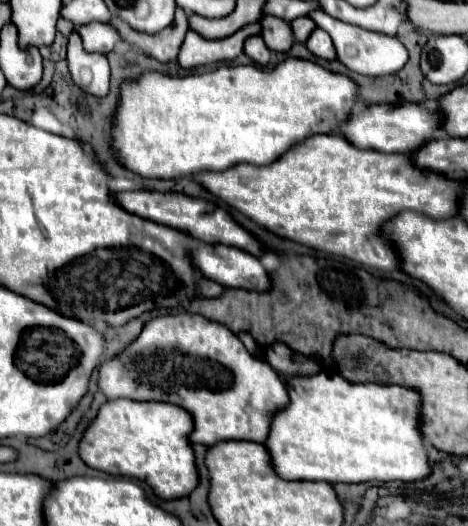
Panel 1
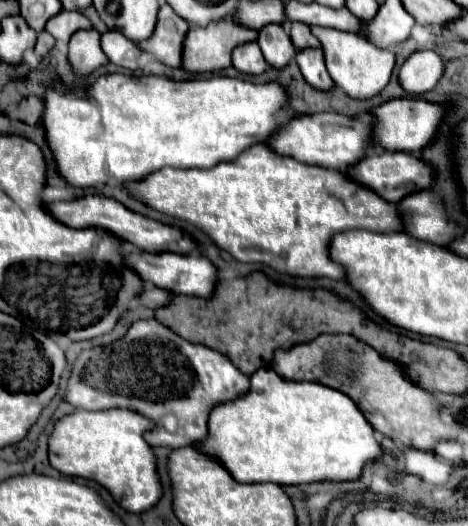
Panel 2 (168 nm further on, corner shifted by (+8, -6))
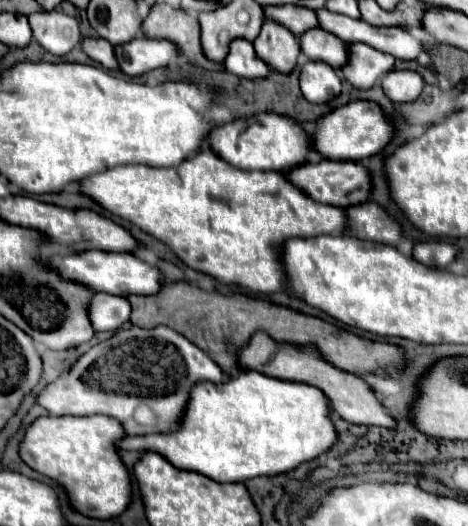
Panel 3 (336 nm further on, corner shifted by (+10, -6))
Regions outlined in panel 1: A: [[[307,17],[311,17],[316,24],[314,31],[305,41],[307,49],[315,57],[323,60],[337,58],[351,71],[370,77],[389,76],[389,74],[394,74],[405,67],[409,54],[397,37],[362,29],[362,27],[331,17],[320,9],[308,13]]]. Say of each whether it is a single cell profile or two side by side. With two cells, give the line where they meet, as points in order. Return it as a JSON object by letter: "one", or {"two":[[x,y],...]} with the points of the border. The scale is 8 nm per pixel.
{"A":{"two":[[316,26],[323,28],[327,32],[337,57]]}}

